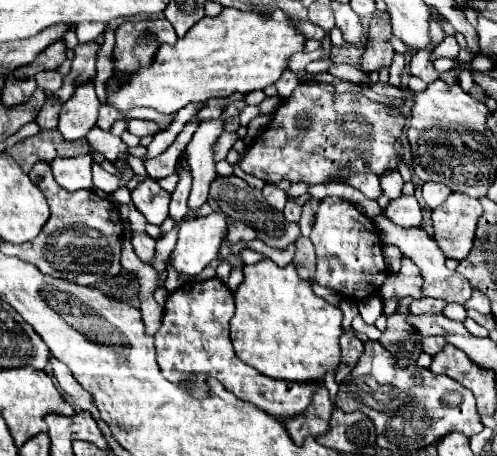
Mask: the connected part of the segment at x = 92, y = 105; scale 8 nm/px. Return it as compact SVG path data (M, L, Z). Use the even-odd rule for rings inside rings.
M83 84L75 90L73 98L61 104L59 112L59 130L65 140L85 138L87 132L97 122L99 100L95 96L93 84Z

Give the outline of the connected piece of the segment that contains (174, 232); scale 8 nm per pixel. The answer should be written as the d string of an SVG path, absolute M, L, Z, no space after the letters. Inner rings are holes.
M174 227L169 232L165 233L164 236L156 243L155 257L151 266L158 272L165 270L165 264L169 259L171 251L175 247L177 241L179 227Z

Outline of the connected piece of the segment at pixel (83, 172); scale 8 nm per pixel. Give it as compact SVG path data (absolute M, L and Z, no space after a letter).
M75 156L75 158L55 158L51 162L53 176L69 192L75 190L91 190L93 188L93 174L91 174L91 156Z

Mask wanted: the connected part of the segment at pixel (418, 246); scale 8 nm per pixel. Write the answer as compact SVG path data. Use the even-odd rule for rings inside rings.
M379 216L379 218L375 220L375 228L377 228L377 232L379 232L381 242L397 246L397 248L403 252L403 256L411 258L411 260L419 266L421 276L423 276L423 290L421 290L423 296L445 300L445 302L457 302L457 304L465 304L465 302L469 300L469 296L471 296L471 286L469 286L469 282L467 282L461 274L451 272L451 270L445 266L445 256L443 252L437 248L437 242L427 236L425 230L421 230L421 228L401 228L401 226L393 224L393 222L391 222L389 218L385 218L385 216Z

